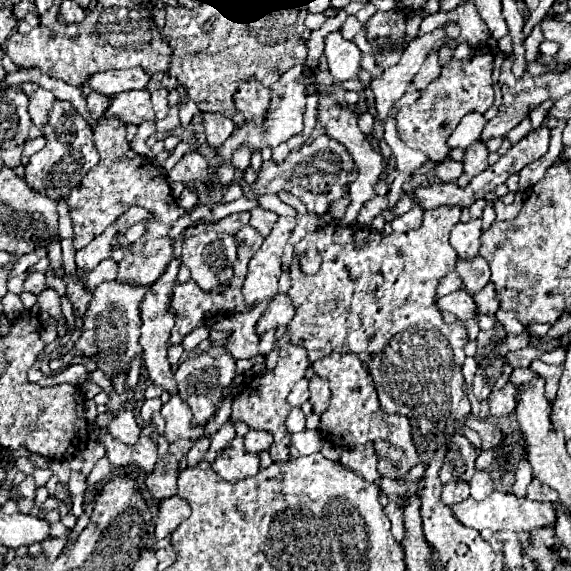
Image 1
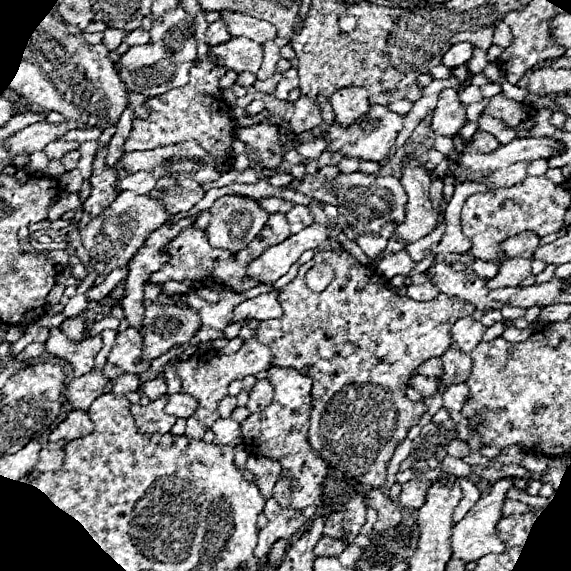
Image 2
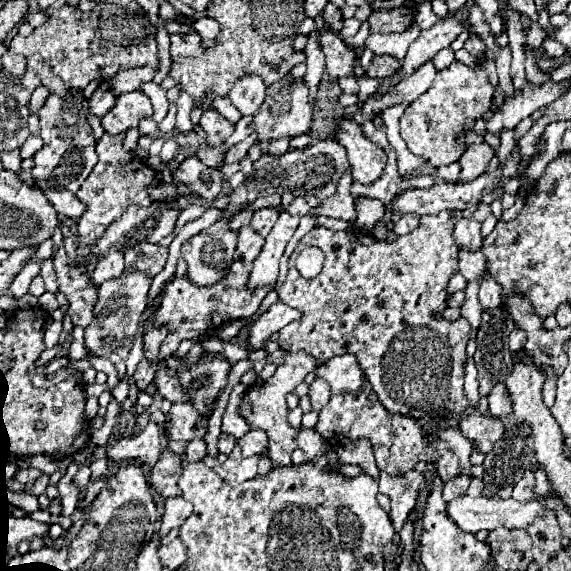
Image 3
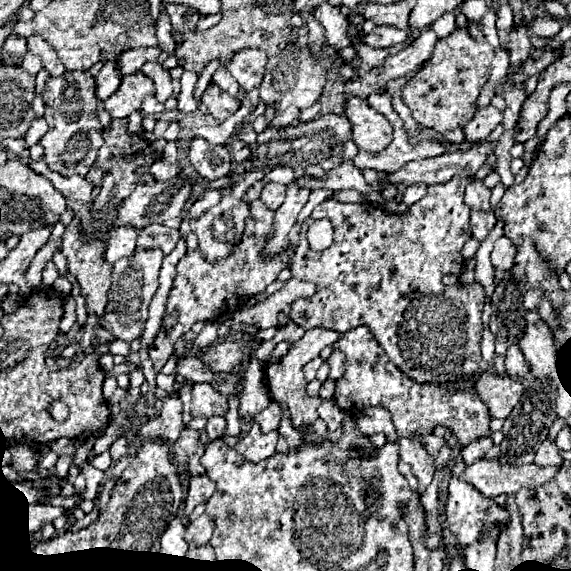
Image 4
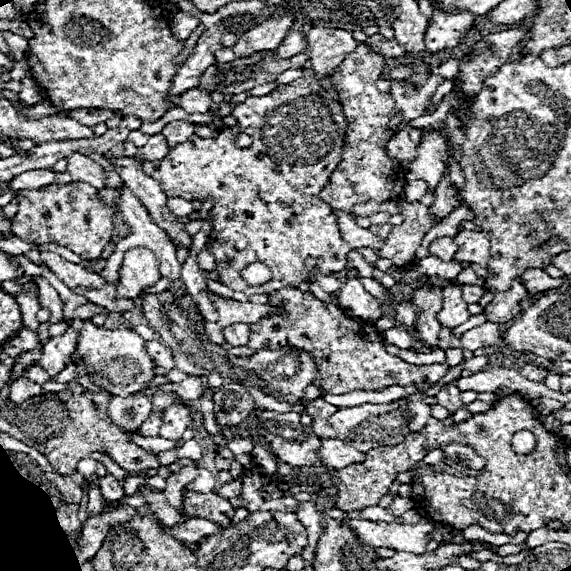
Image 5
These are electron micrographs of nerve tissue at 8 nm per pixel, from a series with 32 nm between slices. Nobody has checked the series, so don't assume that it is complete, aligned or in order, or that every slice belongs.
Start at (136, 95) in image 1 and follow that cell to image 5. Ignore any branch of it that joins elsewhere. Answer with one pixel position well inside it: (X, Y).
(211, 505)

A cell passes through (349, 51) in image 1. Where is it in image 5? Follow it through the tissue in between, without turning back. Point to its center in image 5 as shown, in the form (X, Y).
(56, 352)

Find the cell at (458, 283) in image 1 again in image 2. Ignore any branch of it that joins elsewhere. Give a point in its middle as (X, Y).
(434, 368)

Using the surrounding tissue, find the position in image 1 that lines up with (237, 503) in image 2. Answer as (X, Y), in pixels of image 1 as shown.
(353, 498)

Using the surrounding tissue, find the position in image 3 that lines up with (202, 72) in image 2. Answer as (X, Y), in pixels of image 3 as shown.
(106, 143)

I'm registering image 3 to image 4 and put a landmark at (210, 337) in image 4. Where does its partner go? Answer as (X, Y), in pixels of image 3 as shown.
(194, 360)

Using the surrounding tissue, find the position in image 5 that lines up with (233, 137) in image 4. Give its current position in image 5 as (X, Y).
(200, 394)

